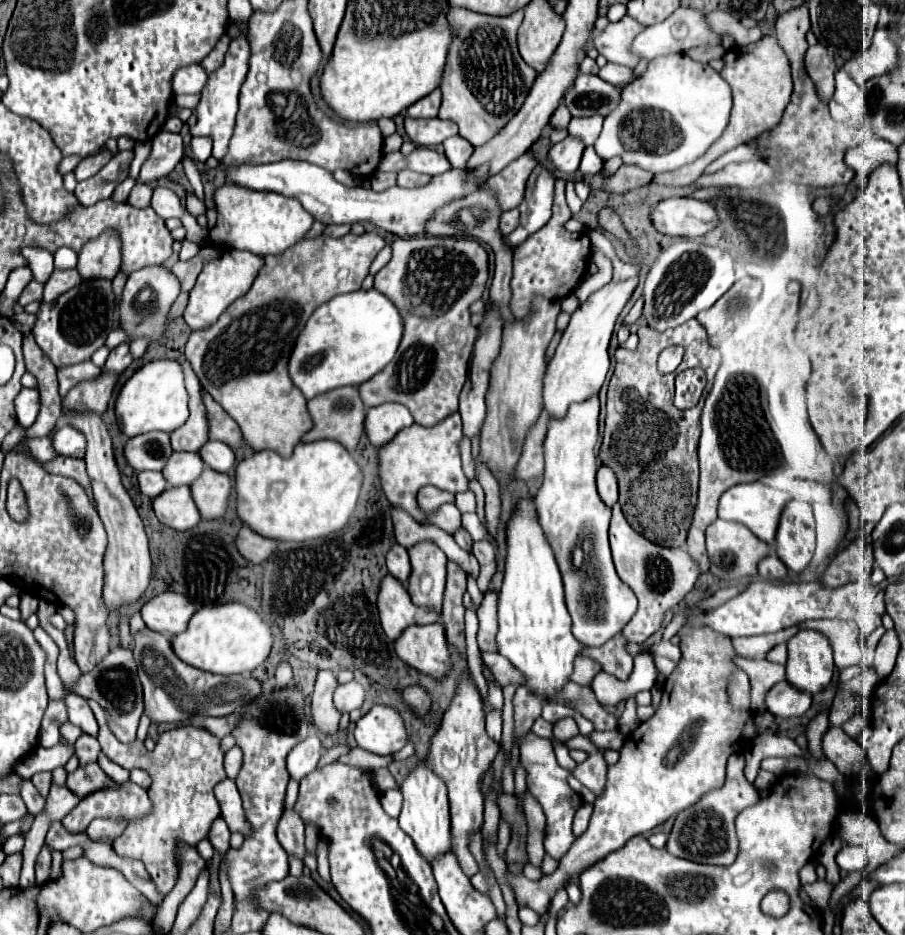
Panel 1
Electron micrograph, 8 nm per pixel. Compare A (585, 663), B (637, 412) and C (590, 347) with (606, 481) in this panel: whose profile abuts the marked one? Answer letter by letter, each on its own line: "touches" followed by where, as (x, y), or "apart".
A: apart
B: touches (616, 478)
C: apart

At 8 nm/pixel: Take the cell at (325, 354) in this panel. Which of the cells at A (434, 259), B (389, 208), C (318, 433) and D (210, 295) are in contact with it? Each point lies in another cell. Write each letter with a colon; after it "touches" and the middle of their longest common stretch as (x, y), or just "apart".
A: touches (400, 337)
B: apart
C: touches (331, 390)
D: apart

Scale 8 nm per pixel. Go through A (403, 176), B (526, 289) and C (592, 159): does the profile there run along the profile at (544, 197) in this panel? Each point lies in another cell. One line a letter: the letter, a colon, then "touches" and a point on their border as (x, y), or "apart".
A: apart
B: touches (533, 234)
C: apart

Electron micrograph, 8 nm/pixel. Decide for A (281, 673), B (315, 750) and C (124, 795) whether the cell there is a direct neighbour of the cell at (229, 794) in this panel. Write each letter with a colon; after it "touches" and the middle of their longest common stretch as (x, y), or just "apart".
A: apart
B: apart
C: apart

